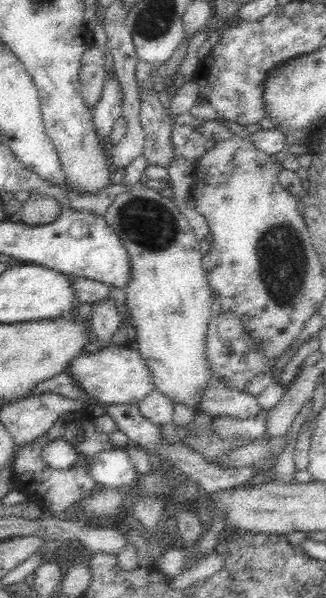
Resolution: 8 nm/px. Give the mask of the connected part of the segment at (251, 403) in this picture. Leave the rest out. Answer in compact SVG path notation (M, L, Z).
M212 382L197 394L197 409L200 413L207 414L209 419L221 416L249 419L255 417L262 409L255 396L241 393L217 382Z

